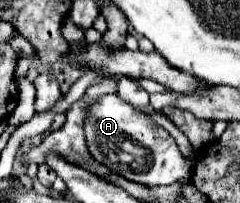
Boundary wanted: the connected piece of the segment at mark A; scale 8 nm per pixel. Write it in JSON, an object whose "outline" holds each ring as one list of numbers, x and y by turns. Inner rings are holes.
{"outline":[[103,94,99,100,91,102,87,106,83,130,85,130,89,154,99,164,107,166,111,172,117,172,127,180,139,184,173,184,181,178,191,176,193,158,181,156,171,134,161,126,157,126,149,118,149,114,135,110,119,94],[129,144,135,144,131,148,131,154,127,152]]}

